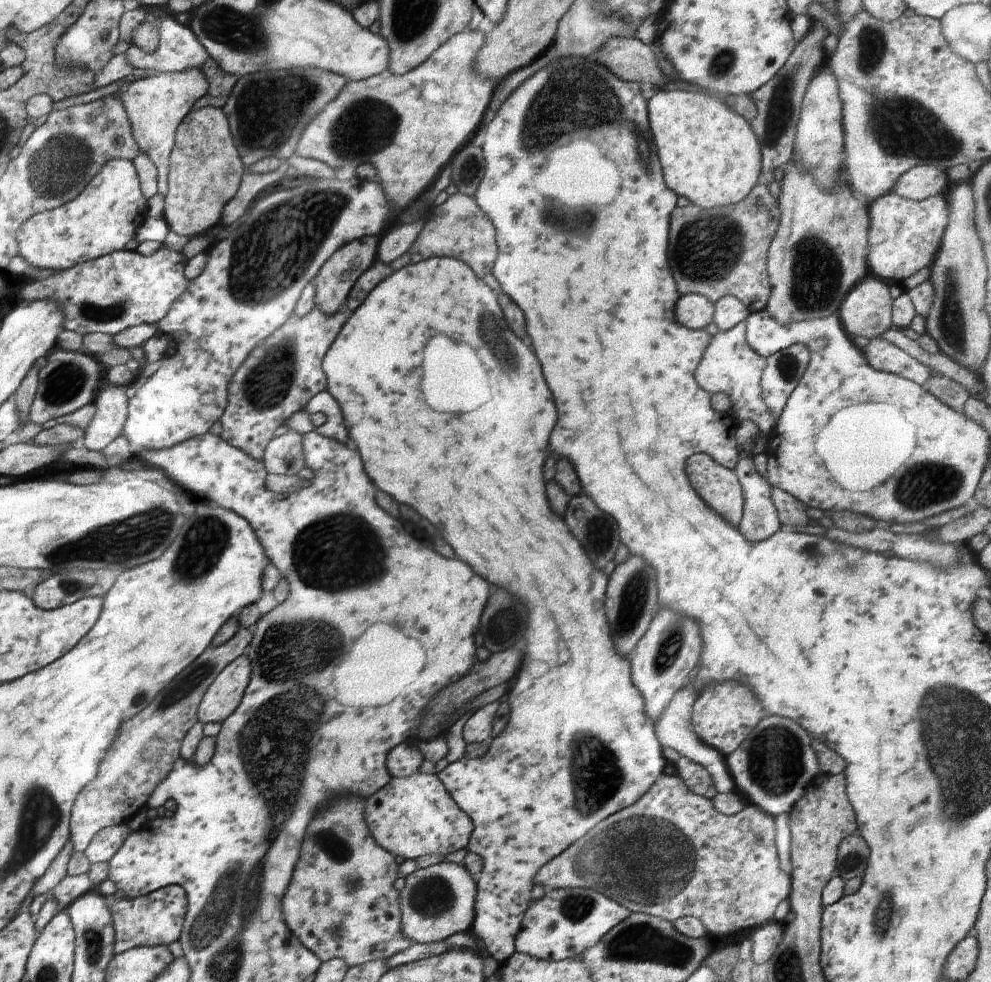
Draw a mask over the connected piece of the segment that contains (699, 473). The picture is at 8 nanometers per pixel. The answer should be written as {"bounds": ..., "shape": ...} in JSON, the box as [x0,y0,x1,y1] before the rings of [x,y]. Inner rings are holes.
{"bounds":[686,454,744,528],"shape":[[[694,454],[686,460],[686,474],[698,496],[730,526],[739,528],[744,494],[736,472],[718,464],[707,454]]]}

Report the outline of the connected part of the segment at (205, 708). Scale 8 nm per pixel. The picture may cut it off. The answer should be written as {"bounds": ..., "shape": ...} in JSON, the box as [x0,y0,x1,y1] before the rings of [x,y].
{"bounds":[197,654,251,725],"shape":[[[245,654],[230,662],[208,687],[199,704],[197,719],[203,725],[224,722],[240,704],[250,677],[251,664]]]}

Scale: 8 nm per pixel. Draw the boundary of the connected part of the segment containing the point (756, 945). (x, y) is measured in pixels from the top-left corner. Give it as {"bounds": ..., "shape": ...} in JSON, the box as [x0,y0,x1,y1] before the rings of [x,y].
{"bounds":[750,918,785,964],"shape":[[[773,918],[764,926],[754,929],[750,938],[750,956],[754,964],[764,964],[764,962],[772,958],[774,951],[778,948],[778,944],[780,944],[784,936],[785,927],[785,924]]]}

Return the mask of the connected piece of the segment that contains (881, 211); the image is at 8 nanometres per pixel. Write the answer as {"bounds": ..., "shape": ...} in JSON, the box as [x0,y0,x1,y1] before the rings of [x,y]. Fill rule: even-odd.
{"bounds":[867,190,949,284],"shape":[[[893,190],[880,196],[873,203],[867,205],[869,213],[869,237],[867,262],[872,272],[884,280],[893,279],[902,284],[908,276],[912,276],[931,265],[941,248],[942,237],[948,224],[949,209],[947,195],[940,193],[935,197],[928,197],[921,201],[902,198]]]}

